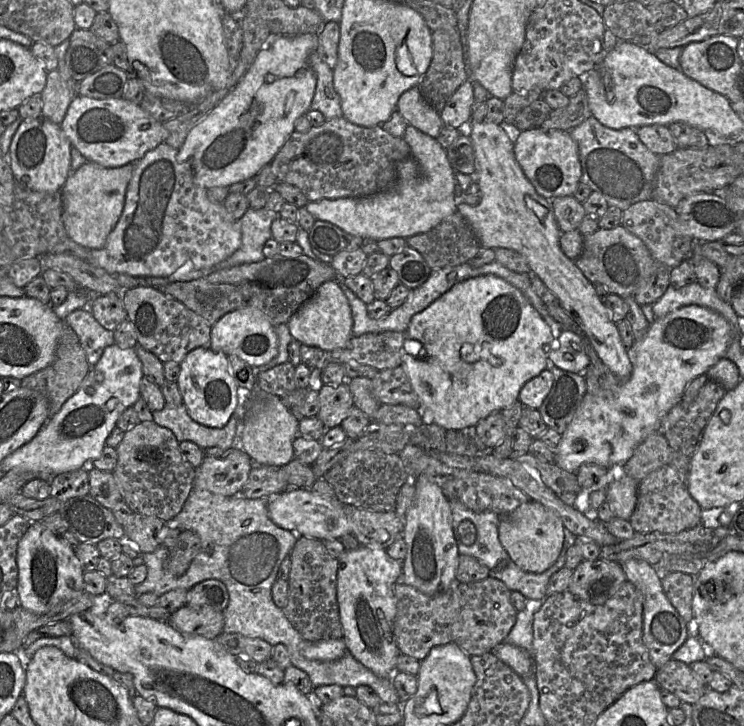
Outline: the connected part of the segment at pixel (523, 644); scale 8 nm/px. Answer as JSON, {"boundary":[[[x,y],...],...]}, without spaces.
{"boundary":[[[527,599],[525,608],[518,612],[516,623],[505,639],[505,643],[522,648],[532,654],[533,619],[543,605],[544,599]]]}

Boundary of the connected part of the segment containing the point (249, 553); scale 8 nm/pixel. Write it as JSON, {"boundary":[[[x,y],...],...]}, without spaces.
{"boundary":[[[194,487],[182,510],[174,518],[166,521],[165,525],[180,531],[195,532],[201,541],[200,551],[181,576],[174,576],[164,569],[164,563],[169,556],[167,547],[160,545],[154,552],[140,554],[147,567],[147,576],[142,583],[135,586],[136,596],[149,592],[161,596],[174,589],[189,590],[204,580],[219,580],[226,586],[229,595],[228,605],[223,611],[222,632],[258,637],[272,646],[284,644],[291,664],[309,676],[314,688],[324,685],[356,688],[365,685],[371,687],[383,703],[400,703],[392,680],[376,676],[349,651],[334,661],[309,660],[301,654],[301,644],[305,640],[287,620],[283,610],[275,605],[271,594],[279,567],[293,549],[298,535],[277,526],[270,519],[268,499],[250,499],[241,495],[223,496]]]}

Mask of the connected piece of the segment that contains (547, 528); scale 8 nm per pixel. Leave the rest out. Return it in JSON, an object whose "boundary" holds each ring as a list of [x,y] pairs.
{"boundary":[[[536,501],[521,504],[508,515],[502,515],[499,523],[499,540],[512,561],[522,570],[531,573],[542,573],[557,561],[565,540],[565,526],[558,515]]]}

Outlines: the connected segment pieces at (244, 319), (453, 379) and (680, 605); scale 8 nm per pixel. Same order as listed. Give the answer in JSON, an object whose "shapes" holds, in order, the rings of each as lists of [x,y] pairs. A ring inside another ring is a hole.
{"shapes":[[[[246,307],[223,315],[211,328],[210,349],[235,354],[253,368],[267,365],[278,353],[278,338],[273,326],[258,309]]],[[[495,275],[476,276],[455,284],[423,311],[413,315],[406,330],[406,339],[420,342],[422,348],[426,351],[426,356],[420,356],[420,351],[416,356],[413,356],[406,353],[404,348],[401,367],[408,376],[413,390],[419,397],[422,409],[429,412],[433,423],[445,430],[462,430],[467,427],[475,427],[480,420],[491,413],[501,412],[515,403],[518,400],[519,392],[523,385],[546,370],[548,353],[557,345],[550,327],[536,309],[526,300],[520,290]]],[[[683,572],[662,573],[663,590],[683,620],[694,623],[692,609],[695,576]]]]}

